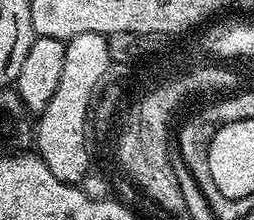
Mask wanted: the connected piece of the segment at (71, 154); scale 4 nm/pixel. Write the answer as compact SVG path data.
M79 33L76 37L68 40L65 45L65 56L63 57L63 77L59 77L59 89L55 89L55 97L47 101L47 109L43 109L41 115L35 119L35 151L41 159L59 177L59 181L79 185L83 177L89 174L89 147L85 144L85 122L90 122L90 104L94 102L103 80L110 74L111 60L109 57L109 40L99 33Z

